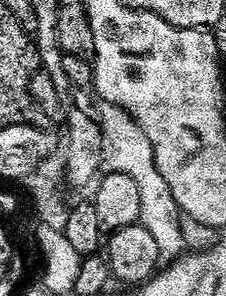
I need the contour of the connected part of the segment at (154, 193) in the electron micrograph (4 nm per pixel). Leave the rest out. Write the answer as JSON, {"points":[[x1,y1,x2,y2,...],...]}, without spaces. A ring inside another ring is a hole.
{"points":[[118,105,101,106,102,126,104,127,104,159,102,173,119,173,129,175,140,186,140,207,142,208,141,224,156,238,162,252,162,260,173,263,187,252,181,230,183,212,178,208,176,199,164,183,164,175,156,167,156,159,152,151,152,143,148,143,148,135]]}

